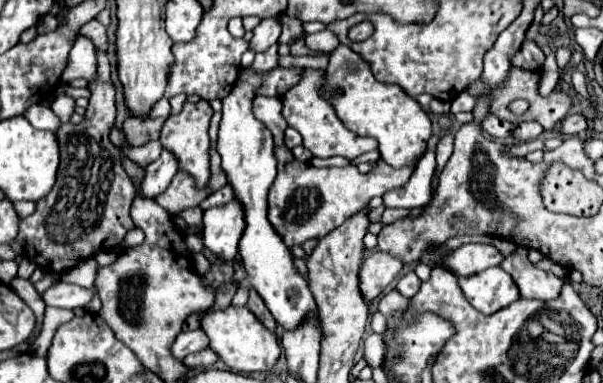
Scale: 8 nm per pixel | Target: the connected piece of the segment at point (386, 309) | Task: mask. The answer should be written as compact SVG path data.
M390 290L388 294L384 294L378 302L378 310L384 314L384 316L390 316L390 314L396 314L396 312L402 312L406 310L408 306L408 298L402 296L398 290Z

